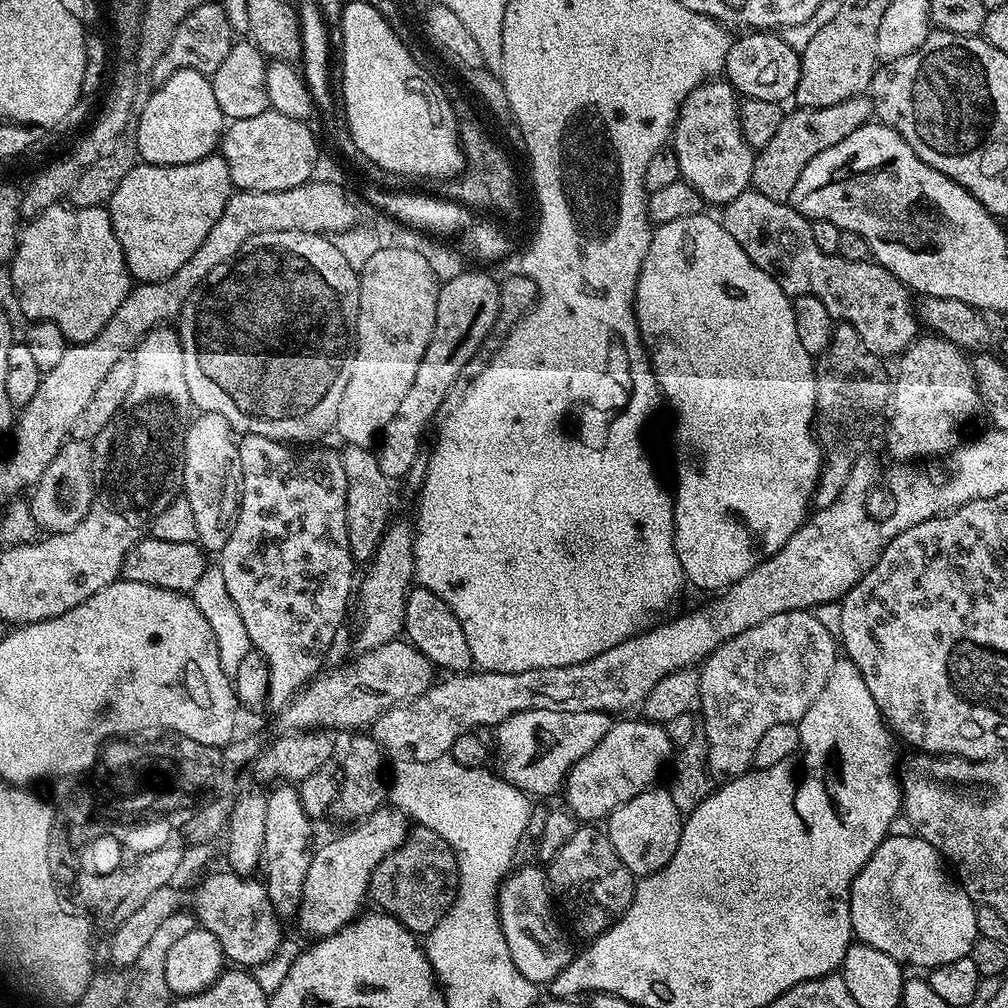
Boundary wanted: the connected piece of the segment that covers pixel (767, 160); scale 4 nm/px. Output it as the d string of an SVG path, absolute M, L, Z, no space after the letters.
M868 94L848 98L838 106L797 107L795 111L789 111L785 115L774 138L770 138L770 142L766 142L766 146L756 152L751 187L757 192L766 194L766 198L774 202L791 201L794 185L798 183L798 177L802 175L802 170L806 170L809 162L813 158L818 158L822 150L830 150L830 146L838 146L842 138L854 134L854 130L869 123L874 116L872 97Z

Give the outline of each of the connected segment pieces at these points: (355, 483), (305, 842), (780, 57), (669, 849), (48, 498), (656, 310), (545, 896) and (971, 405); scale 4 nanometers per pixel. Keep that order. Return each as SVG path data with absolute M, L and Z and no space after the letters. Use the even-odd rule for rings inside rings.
M347 445L340 452L342 470L346 470L346 522L350 534L350 554L353 561L371 561L382 542L392 516L393 481L382 474L379 455L372 448Z
M284 782L279 786L273 787L267 797L266 842L264 843L264 857L266 863L262 868L262 873L264 872L265 876L263 876L263 879L266 881L268 896L272 900L272 904L275 905L276 911L280 913L281 917L295 917L298 909L304 903L306 876L310 871L310 862L312 861L312 853L314 851L314 843L312 844L312 824L314 824L314 820L313 817L308 816L306 810L303 809L299 787L293 786L291 783Z
M752 30L747 34L737 35L733 39L730 46L730 54L726 54L723 75L741 97L750 100L784 102L787 96L789 99L796 95L796 87L798 86L798 78L800 77L800 52L788 45L783 35L777 34L775 31Z
M653 786L648 791L630 798L630 802L618 806L606 818L606 831L614 850L618 850L618 858L626 862L626 870L630 870L637 878L662 870L662 866L666 866L666 862L674 858L674 850L678 850L678 842L683 829L682 813L678 810L678 806L674 806L674 798L670 798L668 791L660 786Z
M69 438L62 450L58 450L54 462L46 466L39 484L31 489L31 496L32 516L45 533L65 532L78 526L78 522L86 518L86 514L92 509L92 501L98 496L98 473L94 467L93 445L87 440Z
M708 214L690 218L674 218L674 222L659 225L652 233L650 250L644 259L644 265L636 287L636 321L640 327L640 337L648 350L648 359L652 361L652 372L660 387L660 395L672 407L672 416L676 419L676 429L672 436L676 439L676 488L674 484L674 550L687 583L696 588L705 588L715 593L746 578L754 566L758 566L768 557L782 550L785 542L804 525L810 516L810 505L814 500L816 486L820 482L822 449L814 435L816 418L816 364L814 358L798 342L798 330L794 326L794 310L788 293L766 274L730 238L719 219L711 220Z
M520 866L504 877L500 885L498 907L502 934L506 938L506 946L510 946L510 958L514 958L514 966L522 974L522 978L530 983L548 986L572 961L574 948L568 945L568 940L560 929L561 917L548 886L548 873L543 867L536 867Z
M935 334L921 335L904 349L898 360L900 373L897 376L895 373L894 376L894 387L890 392L890 415L887 417L888 452L896 459L893 461L924 462L920 460L926 459L927 456L944 458L961 446L960 431L963 430L964 423L982 408L973 372L973 361L964 356L967 356L965 349Z

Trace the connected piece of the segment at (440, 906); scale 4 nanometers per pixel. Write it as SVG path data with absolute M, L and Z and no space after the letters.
M416 826L401 848L378 862L368 879L368 894L377 909L400 920L412 932L427 934L452 909L459 885L456 852L434 830Z

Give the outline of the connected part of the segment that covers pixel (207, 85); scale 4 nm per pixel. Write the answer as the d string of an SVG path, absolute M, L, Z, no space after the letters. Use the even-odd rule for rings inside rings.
M183 68L155 91L145 104L143 101L134 124L139 159L145 164L189 164L213 155L222 139L226 117L218 110L211 79L196 68Z

